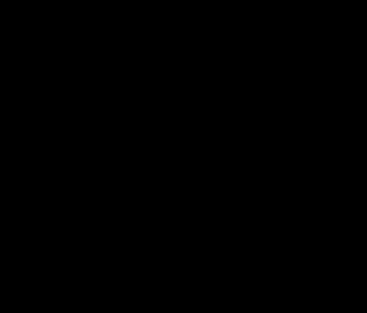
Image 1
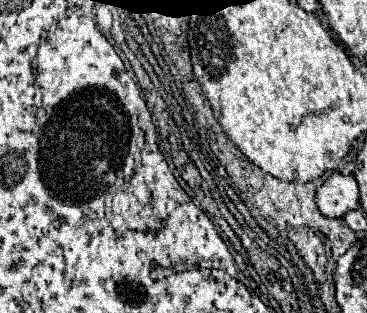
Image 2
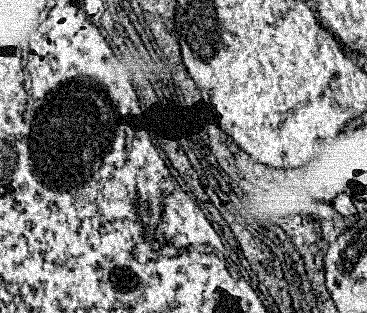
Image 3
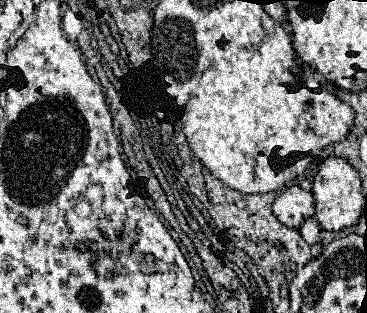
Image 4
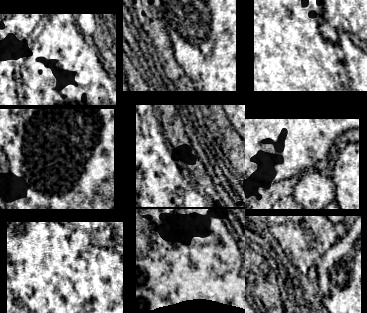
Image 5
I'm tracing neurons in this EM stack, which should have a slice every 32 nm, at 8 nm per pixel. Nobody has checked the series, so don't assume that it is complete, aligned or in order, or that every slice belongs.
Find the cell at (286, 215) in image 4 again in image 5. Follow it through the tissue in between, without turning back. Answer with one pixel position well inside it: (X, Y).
(314, 192)

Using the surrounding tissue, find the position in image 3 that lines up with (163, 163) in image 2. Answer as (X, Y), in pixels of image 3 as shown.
(153, 149)

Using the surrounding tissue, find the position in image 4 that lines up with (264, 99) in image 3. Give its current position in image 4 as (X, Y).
(237, 124)

